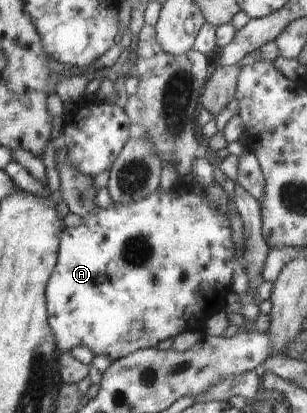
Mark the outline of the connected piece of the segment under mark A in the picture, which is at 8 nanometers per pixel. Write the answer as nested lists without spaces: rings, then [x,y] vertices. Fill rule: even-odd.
[[[178,179],[172,190],[168,192],[161,193],[158,190],[135,203],[115,205],[111,210],[96,206],[85,216],[85,220],[81,220],[79,226],[72,228],[63,226],[57,263],[48,279],[45,290],[47,319],[57,342],[57,351],[68,353],[75,346],[86,346],[93,352],[94,356],[108,356],[111,361],[115,361],[128,356],[132,351],[154,348],[158,342],[174,338],[184,331],[200,331],[212,314],[224,310],[225,296],[229,291],[232,291],[232,274],[238,263],[234,261],[231,228],[224,226],[224,222],[229,219],[229,216],[221,215],[212,209],[204,193],[204,188],[200,188],[196,184],[186,185]]]

